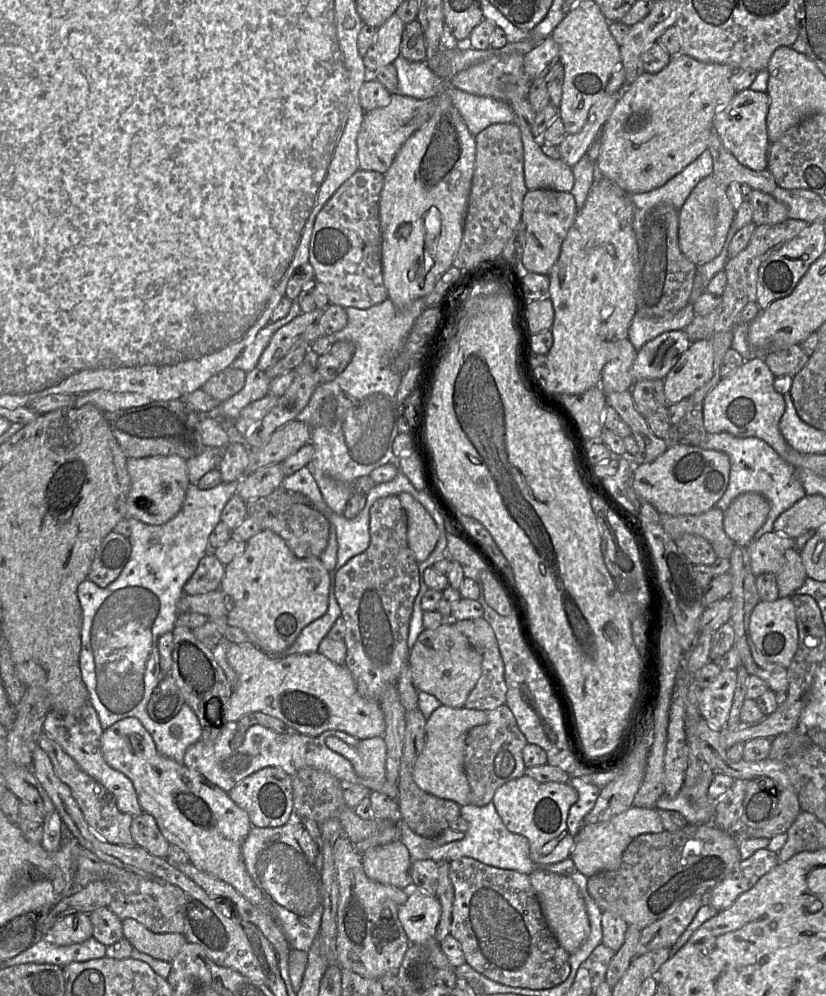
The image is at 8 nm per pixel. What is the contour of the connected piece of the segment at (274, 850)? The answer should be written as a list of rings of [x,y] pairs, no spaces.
[[[294,818],[287,824],[275,828],[251,827],[242,844],[242,858],[250,877],[276,912],[276,919],[284,932],[291,949],[308,952],[320,931],[324,911],[323,884],[321,876],[296,839],[296,832],[304,828],[299,819]]]

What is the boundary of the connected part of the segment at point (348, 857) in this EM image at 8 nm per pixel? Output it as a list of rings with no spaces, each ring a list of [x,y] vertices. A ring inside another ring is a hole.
[[[345,836],[339,837],[333,845],[333,859],[339,888],[336,941],[339,964],[365,978],[376,979],[386,974],[397,974],[398,977],[405,953],[411,945],[399,920],[398,909],[407,901],[410,892],[371,880],[364,872],[362,855],[355,851]]]

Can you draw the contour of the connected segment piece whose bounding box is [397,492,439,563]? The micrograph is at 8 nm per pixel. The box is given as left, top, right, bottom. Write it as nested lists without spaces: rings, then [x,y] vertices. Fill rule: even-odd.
[[[397,495],[407,513],[407,539],[418,563],[425,561],[434,551],[438,539],[438,527],[425,507],[412,495]]]

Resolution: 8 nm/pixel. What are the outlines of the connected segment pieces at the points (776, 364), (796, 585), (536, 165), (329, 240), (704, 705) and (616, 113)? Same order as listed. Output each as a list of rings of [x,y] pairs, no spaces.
[[[798,344],[764,355],[764,361],[775,377],[793,377],[807,364],[808,360],[809,356]]]
[[[796,548],[787,550],[785,563],[776,574],[779,597],[792,597],[808,578],[800,551]]]
[[[516,115],[514,124],[521,132],[524,149],[524,179],[528,190],[547,189],[571,192],[574,174],[561,159],[552,159],[541,150],[543,141],[533,136],[531,127]]]
[[[358,170],[355,172],[325,204],[314,223],[309,247],[309,262],[314,269],[315,281],[319,281],[325,285],[330,304],[339,305],[344,308],[368,309],[388,299],[388,292],[384,285],[382,272],[382,234],[380,226],[380,195],[384,185],[384,175],[376,171]]]
[[[721,670],[699,693],[699,710],[712,730],[722,730],[728,720],[737,686],[736,670]]]
[[[685,53],[672,56],[669,64],[658,73],[644,72],[626,89],[619,93],[617,101],[609,119],[601,133],[601,151],[596,161],[599,177],[606,178],[629,194],[644,193],[663,186],[675,175],[683,171],[690,163],[696,160],[709,146],[709,138],[717,112],[726,107],[737,94],[733,89],[730,78],[734,69],[730,66],[715,63],[701,62]]]

